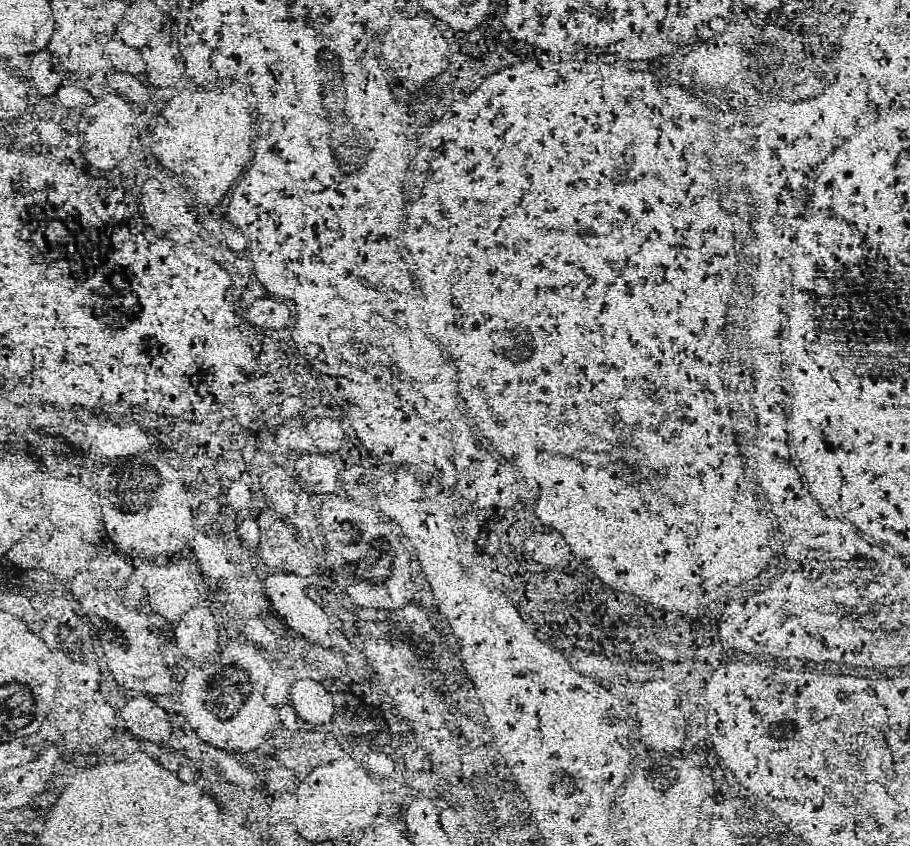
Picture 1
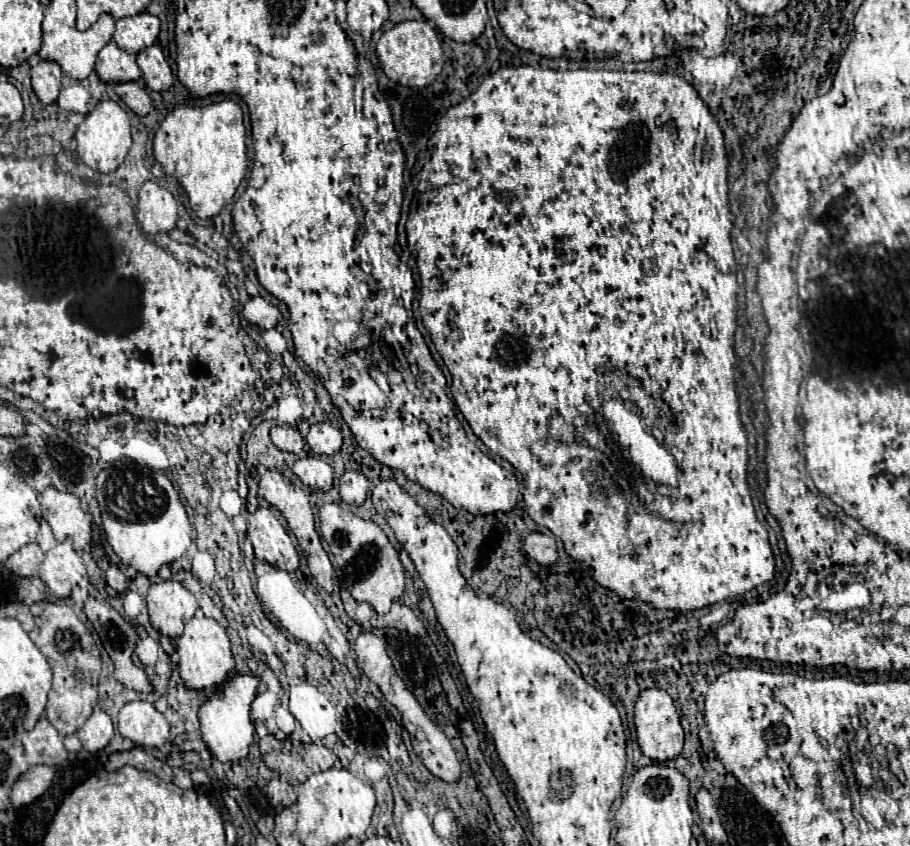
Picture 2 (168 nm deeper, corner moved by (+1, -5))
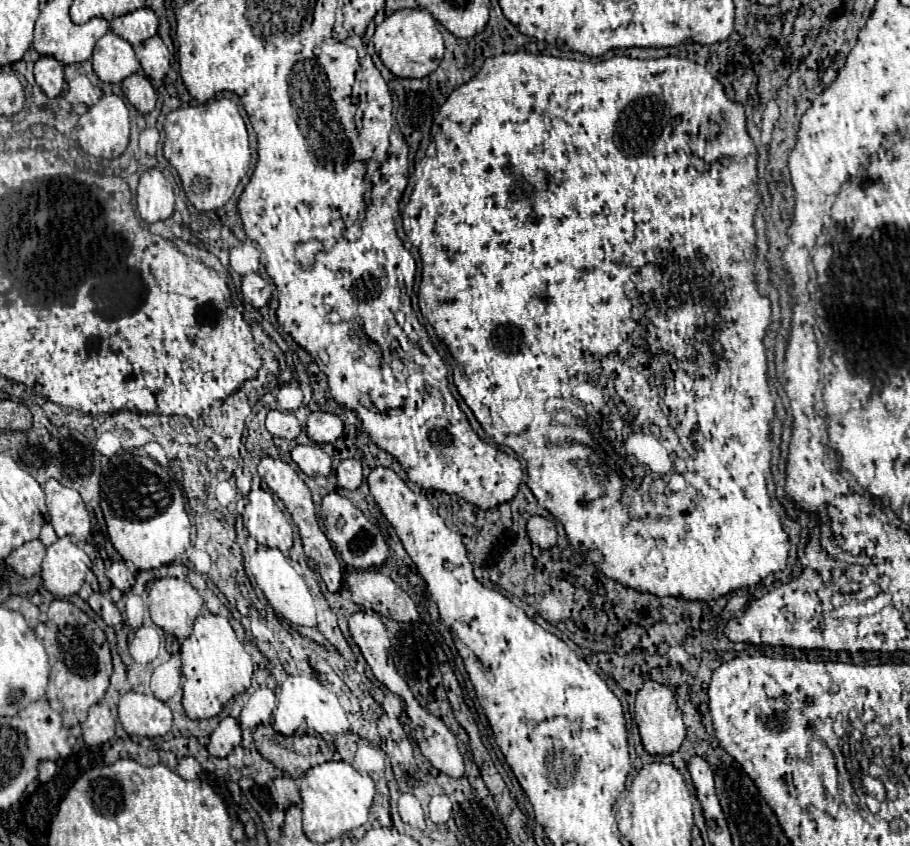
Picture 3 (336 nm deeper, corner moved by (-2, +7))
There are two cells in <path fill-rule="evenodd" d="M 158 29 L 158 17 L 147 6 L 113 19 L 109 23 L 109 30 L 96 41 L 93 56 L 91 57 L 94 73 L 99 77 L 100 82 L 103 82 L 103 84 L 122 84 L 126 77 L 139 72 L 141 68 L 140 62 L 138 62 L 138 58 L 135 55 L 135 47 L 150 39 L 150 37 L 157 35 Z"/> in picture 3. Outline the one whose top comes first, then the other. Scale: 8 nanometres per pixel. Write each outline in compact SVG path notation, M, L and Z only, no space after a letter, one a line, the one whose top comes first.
M144 6L126 13L109 23L109 30L134 47L157 35L159 20L150 7Z
M112 30L96 41L91 62L94 73L103 84L122 84L126 77L141 70L135 47Z

